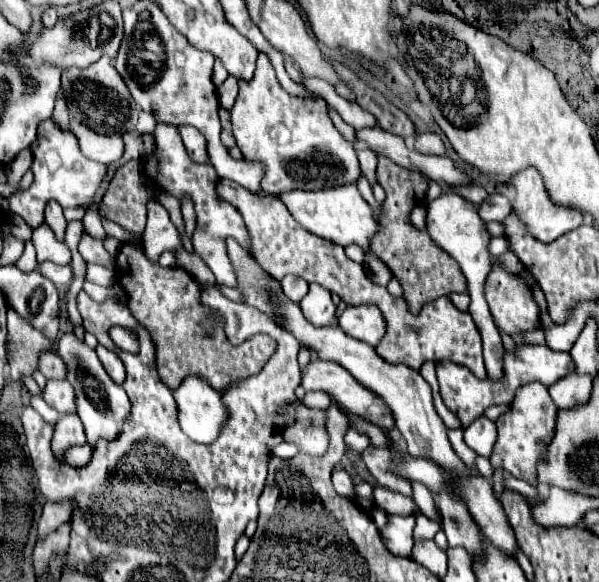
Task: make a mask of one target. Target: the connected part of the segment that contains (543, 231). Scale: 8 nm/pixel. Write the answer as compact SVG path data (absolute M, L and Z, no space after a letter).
M529 167L529 169L523 169L519 171L511 183L515 185L517 189L517 199L511 203L513 209L521 215L521 219L525 221L525 225L529 225L529 231L533 237L539 237L539 241L547 243L547 241L555 241L559 235L567 233L567 231L573 231L575 227L579 227L583 223L583 213L575 207L563 207L563 205L557 205L549 193L547 193L547 187L543 185L543 177L539 175L537 169Z

